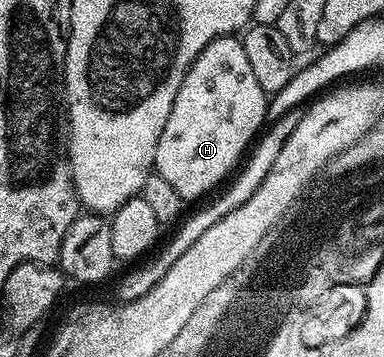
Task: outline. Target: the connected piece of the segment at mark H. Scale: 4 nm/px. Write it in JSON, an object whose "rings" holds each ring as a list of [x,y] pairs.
{"rings":[[[234,34],[217,36],[208,42],[208,46],[204,46],[204,50],[184,74],[180,90],[176,90],[172,114],[168,114],[168,122],[164,122],[164,134],[160,134],[160,142],[156,146],[154,172],[175,188],[182,201],[200,199],[205,192],[212,191],[234,167],[239,167],[238,159],[243,155],[242,160],[247,155],[248,149],[263,131],[262,123],[267,123],[267,103],[268,93],[260,86],[260,82],[256,82],[256,74],[252,74],[252,65],[244,54],[241,39]]]}

